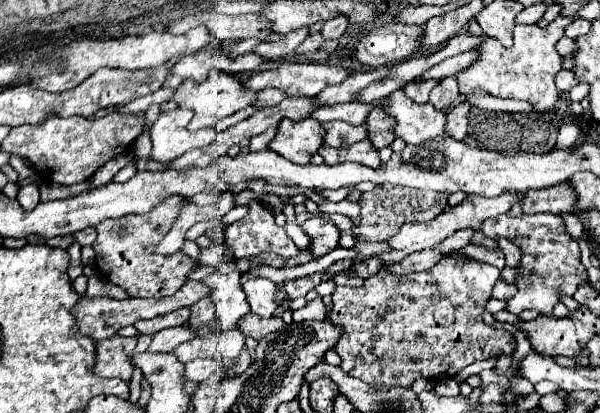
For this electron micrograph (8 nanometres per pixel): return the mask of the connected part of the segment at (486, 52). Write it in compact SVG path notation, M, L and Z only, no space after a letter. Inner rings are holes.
M556 17L548 27L536 25L516 25L514 27L514 45L502 47L496 39L486 39L480 45L480 59L458 73L458 87L462 95L468 95L472 89L484 89L486 93L502 99L520 99L532 105L532 113L544 115L552 113L558 101L558 89L554 85L556 73L562 69L562 57L556 51L556 43L564 35L564 29L574 19Z

